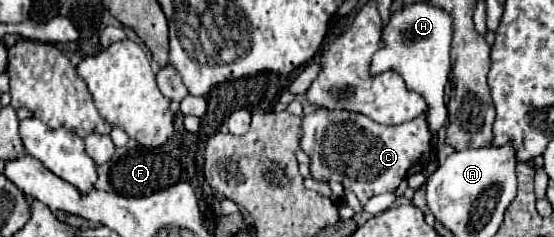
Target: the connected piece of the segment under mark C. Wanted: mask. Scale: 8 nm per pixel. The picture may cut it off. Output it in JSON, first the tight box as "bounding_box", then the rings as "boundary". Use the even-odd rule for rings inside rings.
{"bounding_box":[301,108,431,204],"boundary":[[[319,108],[313,114],[303,116],[301,130],[303,130],[301,148],[311,158],[309,170],[311,170],[313,180],[315,182],[327,182],[327,184],[339,182],[339,184],[343,184],[345,190],[351,190],[363,204],[375,194],[393,192],[399,186],[399,182],[409,176],[409,170],[413,166],[415,166],[415,170],[419,170],[423,166],[421,162],[427,162],[425,156],[431,156],[431,132],[429,132],[425,114],[409,120],[409,122],[403,122],[399,126],[383,126],[383,124],[369,120],[363,114],[353,114],[349,110]]]}

